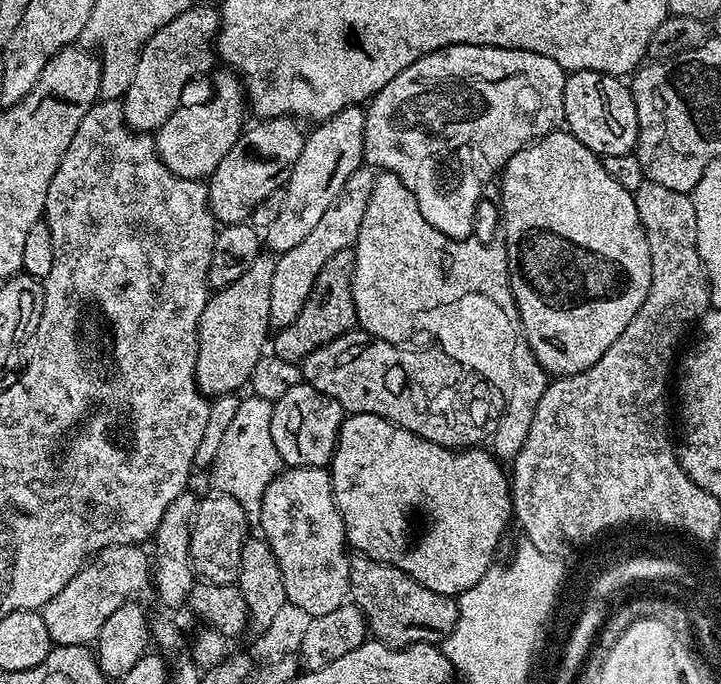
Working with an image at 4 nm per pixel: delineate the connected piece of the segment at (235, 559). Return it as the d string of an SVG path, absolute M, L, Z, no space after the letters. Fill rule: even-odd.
M217 491L216 496L203 497L196 511L196 520L192 523L190 538L190 558L197 577L209 584L236 584L240 579L240 563L242 562L242 546L249 539L250 521L225 492Z

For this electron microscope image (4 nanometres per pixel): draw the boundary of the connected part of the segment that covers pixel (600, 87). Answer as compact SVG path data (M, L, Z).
M582 70L571 73L564 81L564 124L567 131L595 156L603 158L633 151L638 118L631 87L621 77L605 72Z

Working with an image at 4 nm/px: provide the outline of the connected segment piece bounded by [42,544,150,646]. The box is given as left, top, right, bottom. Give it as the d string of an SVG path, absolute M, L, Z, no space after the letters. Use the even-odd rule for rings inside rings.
M138 544L110 546L84 565L74 578L50 602L44 605L42 615L53 645L91 645L102 630L102 622L118 610L118 606L129 603L135 592L140 592L150 584L150 556Z

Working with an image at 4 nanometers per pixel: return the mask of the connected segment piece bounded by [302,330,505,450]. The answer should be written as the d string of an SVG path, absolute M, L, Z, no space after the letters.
M353 330L334 338L303 360L303 383L314 386L314 390L322 390L322 394L330 394L334 402L344 407L345 413L381 416L391 424L410 430L414 435L440 444L443 448L463 450L487 441L493 435L501 415L504 393L483 376L469 374L461 367L459 360L454 360L450 354L428 351L432 350L417 350L412 346L391 344L385 340L377 340L363 330Z

